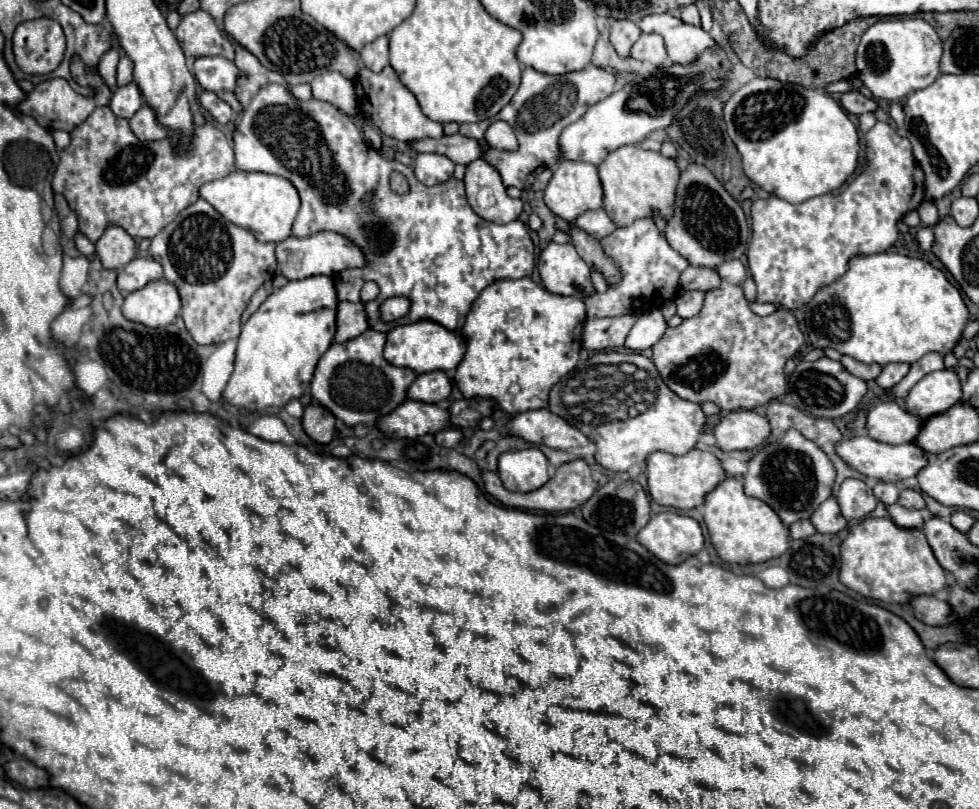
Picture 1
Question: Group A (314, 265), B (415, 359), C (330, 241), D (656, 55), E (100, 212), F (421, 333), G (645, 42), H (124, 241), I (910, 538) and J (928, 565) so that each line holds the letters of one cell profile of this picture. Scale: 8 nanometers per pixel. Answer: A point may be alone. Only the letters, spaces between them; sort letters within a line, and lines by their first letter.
A C
B F
D G
E
H
I J

